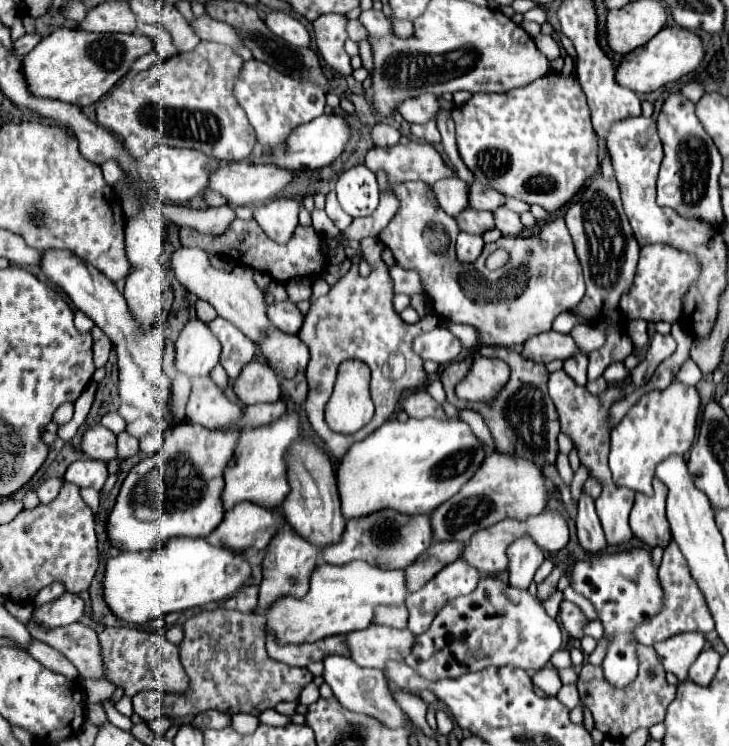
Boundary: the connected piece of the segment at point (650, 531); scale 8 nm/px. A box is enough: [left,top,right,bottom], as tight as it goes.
[629,480,671,546]

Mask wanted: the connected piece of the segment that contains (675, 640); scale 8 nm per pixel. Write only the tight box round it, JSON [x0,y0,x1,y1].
[655,632,705,682]

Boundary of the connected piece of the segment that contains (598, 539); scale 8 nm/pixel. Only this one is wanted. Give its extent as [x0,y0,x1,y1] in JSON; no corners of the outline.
[577,490,605,552]

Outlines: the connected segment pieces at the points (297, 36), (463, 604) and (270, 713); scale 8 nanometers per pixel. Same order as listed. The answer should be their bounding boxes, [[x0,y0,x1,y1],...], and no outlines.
[[265,10,309,46],[405,576,561,680],[258,708,291,726]]

